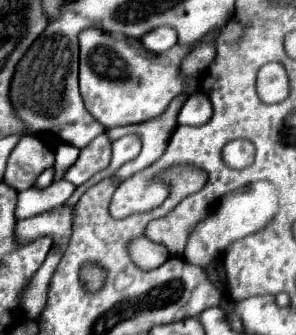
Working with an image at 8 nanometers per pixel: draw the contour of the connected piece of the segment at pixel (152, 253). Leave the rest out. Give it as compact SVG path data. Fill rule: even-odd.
M136 238L136 242L130 248L130 254L132 260L144 270L158 268L168 258L168 250L164 250L164 246L160 244L148 242L148 238Z

